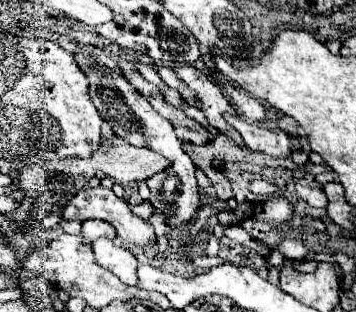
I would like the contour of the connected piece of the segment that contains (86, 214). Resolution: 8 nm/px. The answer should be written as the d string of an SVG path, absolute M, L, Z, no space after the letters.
M99 186L99 188L81 188L81 190L71 198L69 206L67 206L65 212L63 212L63 218L65 218L65 220L81 220L81 222L91 220L91 218L105 220L105 222L109 222L109 224L117 230L117 236L119 236L123 242L149 244L149 242L155 240L153 226L151 226L147 220L135 216L135 214L129 210L129 206L127 206L121 198L117 198L117 196L113 194L113 190L107 190L107 188L103 188L103 186Z

